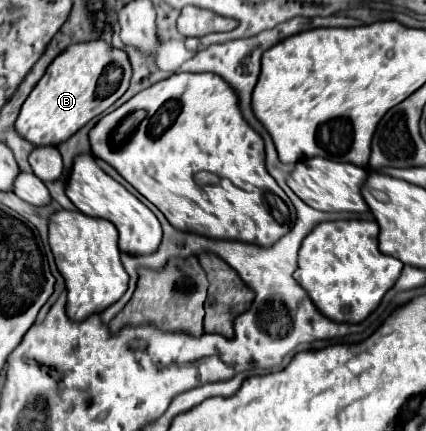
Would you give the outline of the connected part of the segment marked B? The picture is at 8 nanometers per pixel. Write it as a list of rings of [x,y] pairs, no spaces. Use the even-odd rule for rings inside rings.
[[[104,41],[70,45],[54,59],[54,63],[50,63],[44,77],[24,101],[16,119],[16,131],[34,147],[56,147],[122,97],[128,89],[128,81],[130,63],[124,51],[118,51]]]

